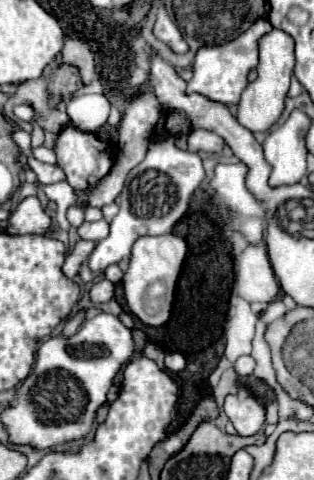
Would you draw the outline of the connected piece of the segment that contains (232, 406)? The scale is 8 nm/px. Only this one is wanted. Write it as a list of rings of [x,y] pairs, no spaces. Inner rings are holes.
[[[248,391],[228,395],[224,401],[224,413],[236,427],[238,435],[256,435],[264,427],[264,405]]]

